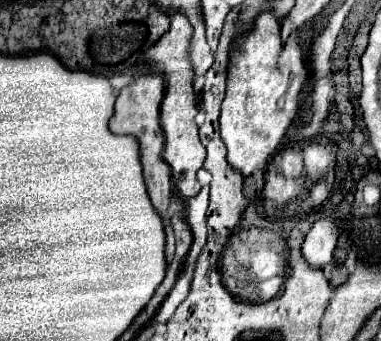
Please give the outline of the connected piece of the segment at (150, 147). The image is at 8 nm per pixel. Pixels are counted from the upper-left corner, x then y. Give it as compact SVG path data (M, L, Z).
M141 75L141 77L137 77L117 97L115 113L109 121L109 129L111 129L111 133L117 133L117 135L133 135L139 143L139 157L141 157L141 165L143 165L145 185L147 185L151 203L153 203L155 211L163 217L163 225L165 225L165 261L169 265L173 255L175 255L175 237L173 237L171 221L169 221L169 215L167 215L167 207L169 207L169 201L171 201L171 195L173 195L173 187L171 187L171 169L163 161L163 155L161 155L163 153L163 143L165 143L161 121L159 121L161 99L163 99L163 75Z

